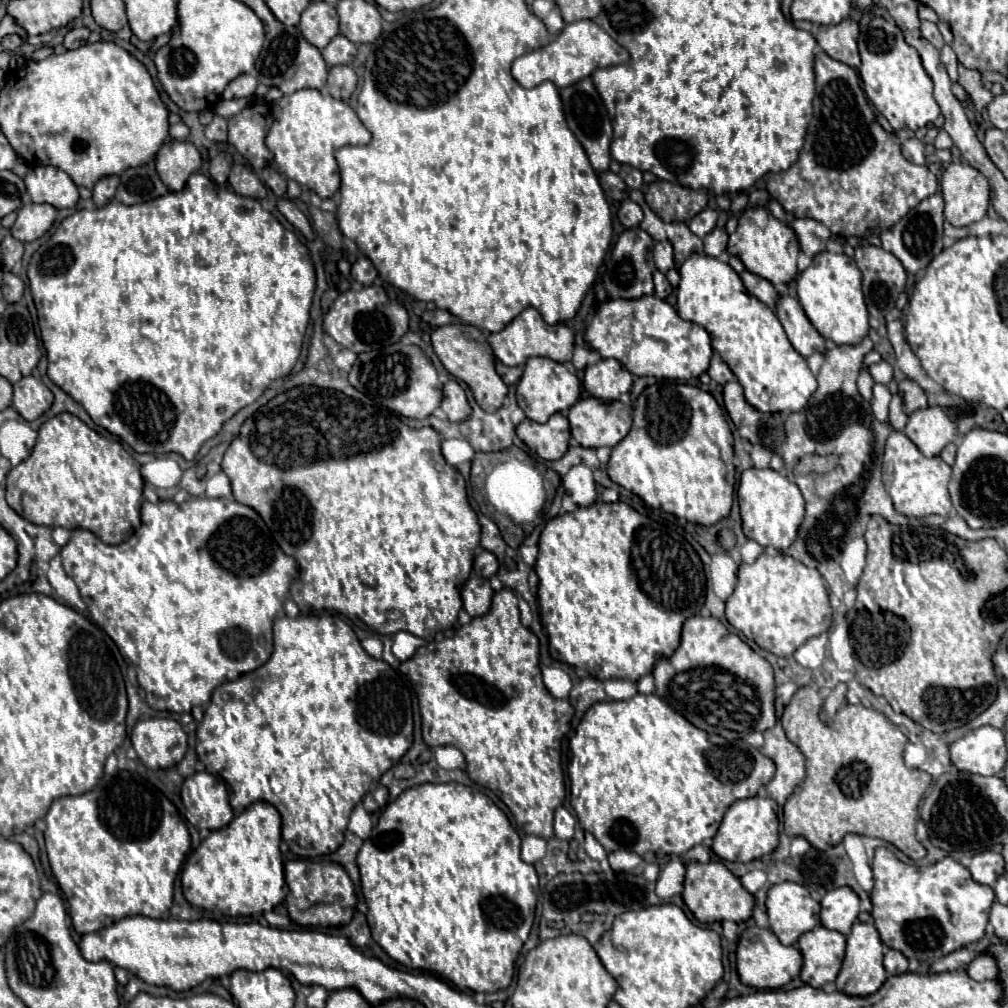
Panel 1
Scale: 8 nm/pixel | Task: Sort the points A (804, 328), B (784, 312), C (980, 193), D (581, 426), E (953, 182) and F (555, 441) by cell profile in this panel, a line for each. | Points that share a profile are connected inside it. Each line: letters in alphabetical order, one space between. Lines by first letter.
A B
C E
D
F

